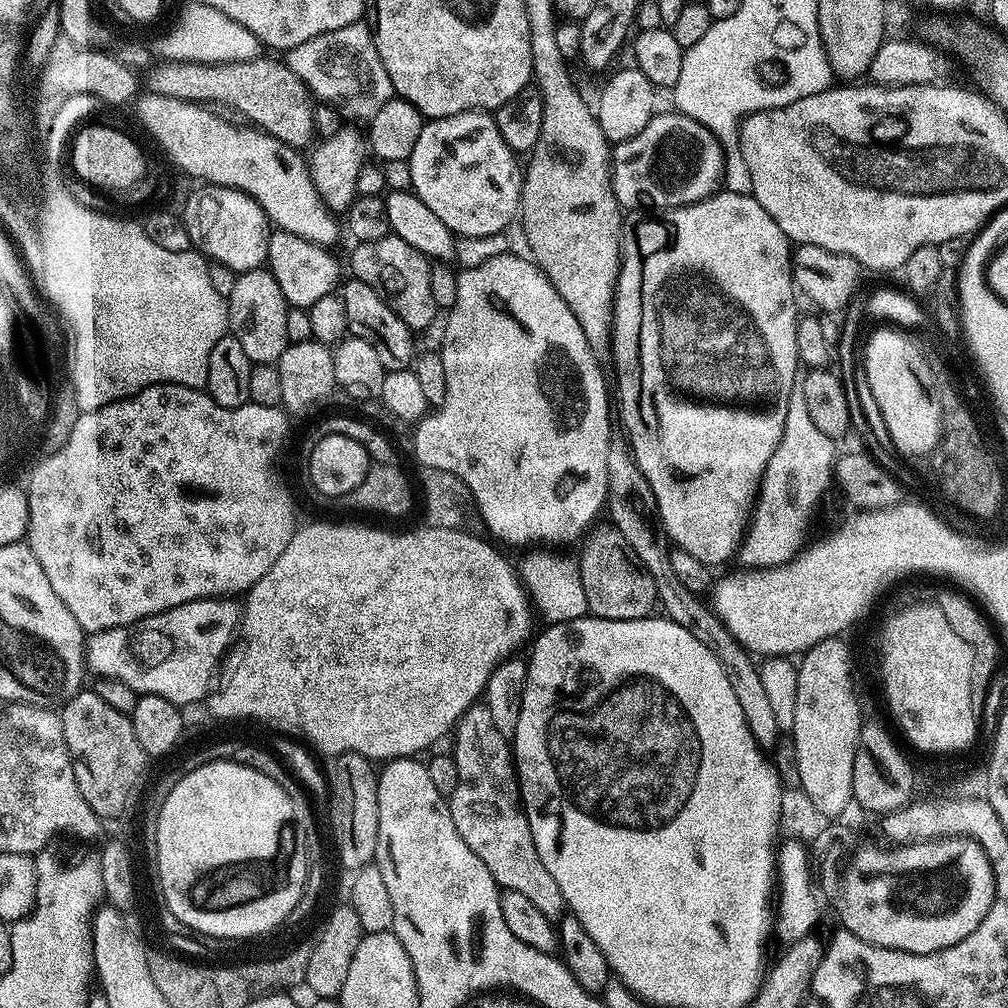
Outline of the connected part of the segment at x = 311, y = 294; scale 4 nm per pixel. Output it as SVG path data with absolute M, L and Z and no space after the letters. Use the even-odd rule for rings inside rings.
M273 231L268 237L267 271L282 286L282 294L294 308L307 310L318 298L326 298L337 291L341 283L340 264L329 249L289 232ZM337 283L337 284L336 284Z

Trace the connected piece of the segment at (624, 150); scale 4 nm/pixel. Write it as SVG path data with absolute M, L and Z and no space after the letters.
M662 112L653 115L652 121L641 132L634 134L634 138L621 140L615 145L612 154L612 189L621 209L640 208L643 204L648 210L685 208L713 195L721 187L724 178L724 152L715 133L694 118L685 116L683 112Z

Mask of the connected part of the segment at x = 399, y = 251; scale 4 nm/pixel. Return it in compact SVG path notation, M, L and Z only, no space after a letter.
M389 234L386 238L378 238L378 242L359 242L352 252L351 275L357 280L366 282L378 293L378 298L406 322L413 333L420 334L436 320L438 309L433 296L430 295L430 260L410 242L402 242L402 238Z

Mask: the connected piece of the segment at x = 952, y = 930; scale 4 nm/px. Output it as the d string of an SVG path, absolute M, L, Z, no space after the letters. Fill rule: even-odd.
M978 843L971 847L972 852L956 854L958 864L950 874L906 886L896 902L894 898L892 902L838 902L835 909L844 923L843 931L862 938L862 942L910 954L934 954L962 942L986 918L994 899L994 874L986 850Z

